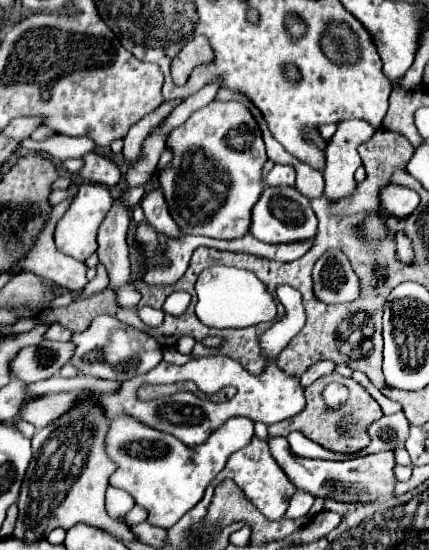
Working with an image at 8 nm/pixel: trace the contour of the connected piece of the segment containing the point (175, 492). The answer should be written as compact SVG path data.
M120 414L110 424L108 454L118 462L110 484L132 494L136 504L148 510L148 522L160 528L170 528L188 510L192 510L204 496L206 486L224 468L228 456L242 446L248 446L254 436L254 422L250 418L230 418L198 448L188 448L172 434L160 432L142 424L128 414Z

